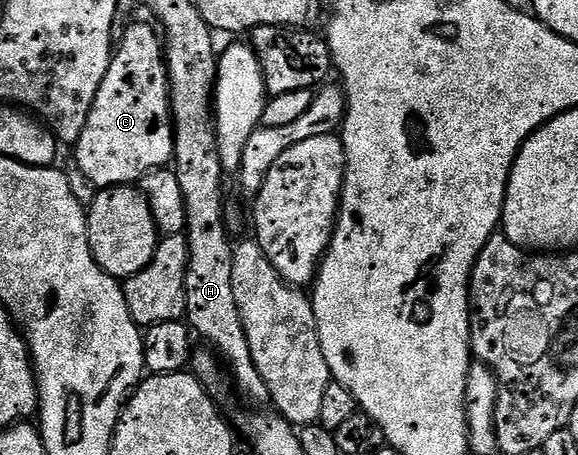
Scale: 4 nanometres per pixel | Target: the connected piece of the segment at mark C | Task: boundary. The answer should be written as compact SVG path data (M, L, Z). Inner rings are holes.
M151 23L148 24L132 24L125 30L121 40L119 37L106 70L106 78L102 78L94 106L90 106L86 130L82 130L74 145L74 162L86 174L86 178L96 184L97 189L135 185L153 168L167 168L172 163L172 151L175 148L172 137L172 99L168 97L164 46L161 33Z

